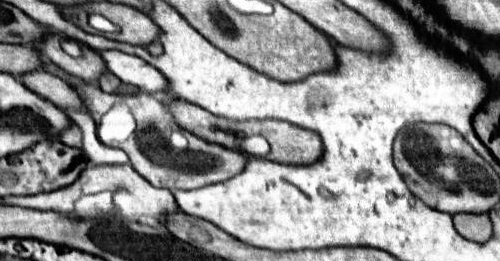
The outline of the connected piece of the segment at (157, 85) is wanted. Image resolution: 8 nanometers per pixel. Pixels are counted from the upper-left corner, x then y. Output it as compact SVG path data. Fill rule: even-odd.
M105 51L101 55L107 61L107 69L117 75L123 83L135 85L145 93L163 93L169 85L167 77L159 75L159 69L151 67L147 61L127 55L121 51Z

